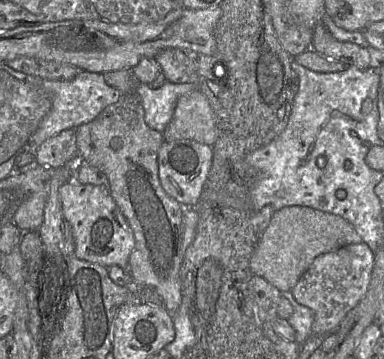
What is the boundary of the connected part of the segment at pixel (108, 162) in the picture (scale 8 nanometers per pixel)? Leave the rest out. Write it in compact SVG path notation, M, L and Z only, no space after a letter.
M134 94L121 95L117 102L105 107L92 121L75 128L78 160L101 170L108 178L109 191L132 229L135 245L128 261L132 281L155 289L164 307L174 314L182 301L180 267L183 260L183 206L163 189L158 174L158 151L163 134L145 122L144 108Z

